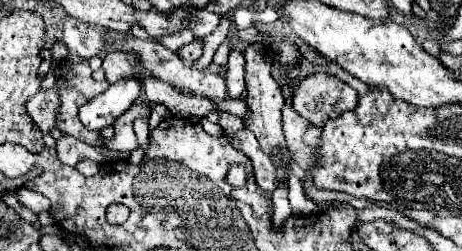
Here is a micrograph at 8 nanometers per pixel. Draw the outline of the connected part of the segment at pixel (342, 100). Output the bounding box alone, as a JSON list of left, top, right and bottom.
[290,74,358,128]

